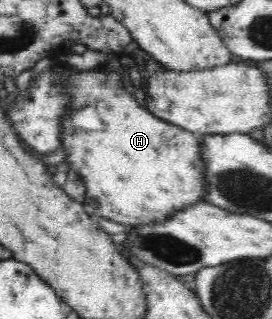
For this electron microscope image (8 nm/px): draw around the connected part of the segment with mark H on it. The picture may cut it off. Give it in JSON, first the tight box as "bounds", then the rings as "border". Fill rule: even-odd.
{"bounds":[62,64,205,226],"border":[[[105,64],[102,66],[91,68],[86,72],[79,73],[77,75],[77,79],[75,79],[75,89],[74,89],[74,97],[73,104],[70,105],[70,108],[66,109],[66,115],[62,117],[62,145],[63,151],[66,153],[65,160],[70,167],[70,171],[75,171],[82,177],[82,180],[85,181],[86,184],[86,197],[85,202],[82,204],[85,207],[85,211],[89,213],[89,215],[95,215],[93,217],[93,221],[100,217],[105,217],[105,219],[110,219],[111,221],[116,221],[117,223],[122,223],[127,226],[136,226],[143,224],[152,224],[155,222],[160,222],[165,218],[168,218],[171,214],[174,214],[176,211],[187,207],[188,205],[193,205],[193,203],[197,203],[197,201],[203,201],[203,195],[205,195],[205,180],[204,180],[204,169],[202,162],[202,157],[199,158],[200,151],[200,143],[201,135],[197,135],[195,133],[191,133],[191,131],[187,131],[182,127],[179,127],[177,124],[173,125],[165,121],[163,118],[157,117],[155,114],[147,111],[146,108],[143,108],[139,103],[135,100],[134,95],[129,93],[127,89],[123,86],[123,81],[121,80],[121,72],[107,72],[105,70]],[[87,107],[95,107],[95,111],[97,111],[100,116],[103,125],[105,125],[104,131],[83,131],[83,129],[74,129],[70,126],[70,118],[77,112],[83,111],[83,109],[87,109]]]}

